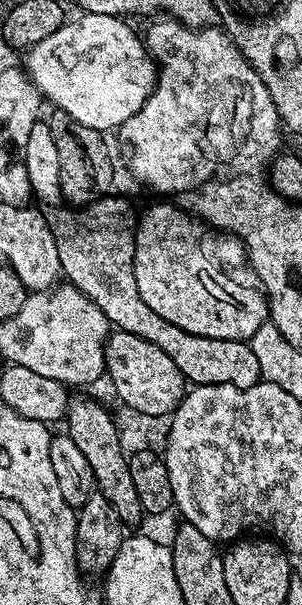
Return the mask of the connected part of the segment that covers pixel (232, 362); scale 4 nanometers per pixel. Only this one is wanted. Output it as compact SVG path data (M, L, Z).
M38 119L35 127L31 127L23 153L33 196L37 198L57 244L64 280L90 297L95 307L107 315L114 330L139 335L139 339L155 343L155 347L159 347L159 351L165 352L175 362L175 367L179 367L186 382L193 385L234 385L246 389L262 380L259 359L255 359L255 351L251 351L246 342L191 335L183 331L183 327L175 327L175 323L159 319L159 315L143 303L143 295L139 295L139 287L135 287L133 266L138 214L133 214L133 205L127 198L114 195L103 196L84 207L73 208L63 203L59 154L55 152L55 139L51 139L49 126L44 120Z

